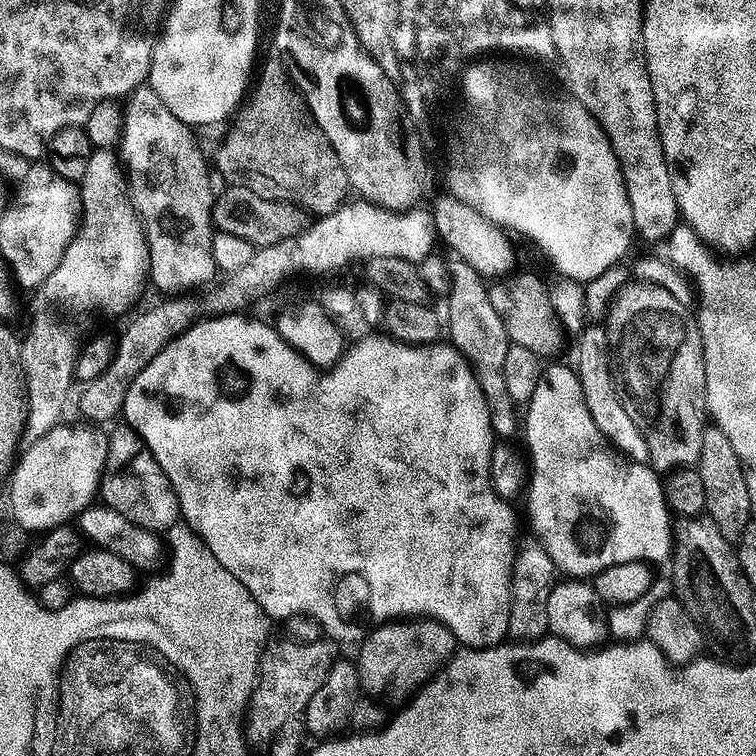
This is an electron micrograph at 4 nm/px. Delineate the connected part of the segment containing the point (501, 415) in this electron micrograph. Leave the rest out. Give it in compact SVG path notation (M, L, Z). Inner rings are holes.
M453 259L449 265L449 272L452 275L452 289L446 297L447 339L452 347L462 353L472 365L472 372L478 378L488 403L493 433L500 438L511 437L508 435L518 428L518 408L512 403L510 394L506 394L506 378L502 374L506 363L506 350L510 343L506 326L502 326L502 318L498 318L498 310L494 310L494 305L490 302L489 285L485 277L480 276L478 270L474 270L474 266L466 266L466 262Z

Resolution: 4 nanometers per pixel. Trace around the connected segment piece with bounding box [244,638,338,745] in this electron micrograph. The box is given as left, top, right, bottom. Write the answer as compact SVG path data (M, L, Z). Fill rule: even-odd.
M285 638L275 640L260 655L256 685L244 713L244 738L249 745L267 745L286 718L300 716L338 659L337 641L331 638L321 638L308 645L298 645Z

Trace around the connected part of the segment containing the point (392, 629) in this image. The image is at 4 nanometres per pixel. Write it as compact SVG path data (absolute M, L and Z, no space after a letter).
M401 618L371 629L359 648L354 663L363 695L399 705L411 700L452 659L458 641L455 634L437 620Z

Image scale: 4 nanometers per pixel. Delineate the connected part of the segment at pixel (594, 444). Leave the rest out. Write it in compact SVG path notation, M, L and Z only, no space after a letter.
M580 408L580 436L576 436L576 440L568 440L568 436L560 436L560 440L556 440L556 456L560 456L560 460L552 460L552 456L540 456L540 476L530 476L530 483L526 489L526 501L528 500L529 506L532 507L532 524L540 535L539 543L565 577L592 578L596 573L622 562L655 560L654 558L664 561L669 559L674 543L674 524L671 519L668 521L670 507L664 499L661 477L648 464L629 460L627 456L617 452L616 447L604 437L602 430L594 426L594 418L590 418L590 410Z

